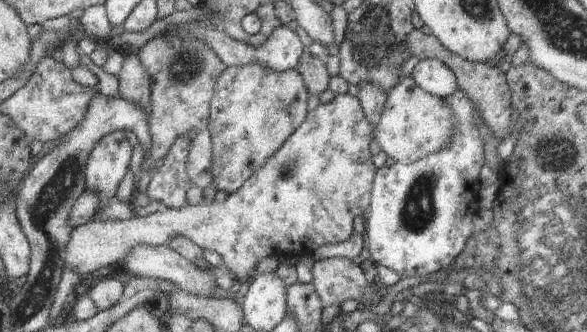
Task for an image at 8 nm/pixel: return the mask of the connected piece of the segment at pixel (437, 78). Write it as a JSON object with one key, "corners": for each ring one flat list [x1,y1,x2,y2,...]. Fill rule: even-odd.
{"corners":[[424,59,411,72,414,82,426,92,445,99,451,97,459,86,452,70,438,59]]}

